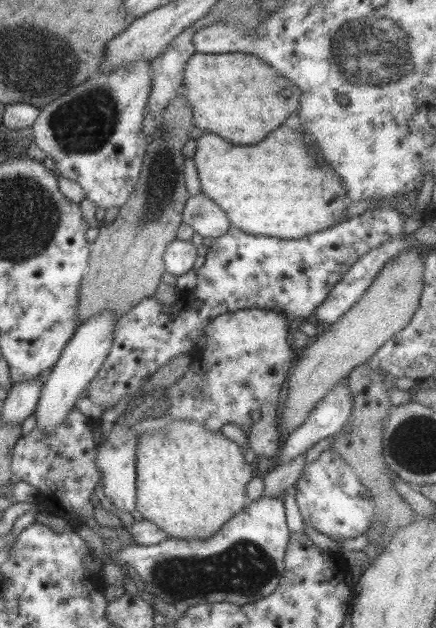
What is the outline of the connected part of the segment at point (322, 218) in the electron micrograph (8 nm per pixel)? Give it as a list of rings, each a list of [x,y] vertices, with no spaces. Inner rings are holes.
[[[290,123],[280,125],[255,145],[233,145],[222,137],[202,131],[197,139],[196,152],[192,157],[198,180],[200,193],[210,198],[226,214],[229,225],[244,233],[255,236],[270,236],[280,239],[296,239],[306,237],[322,229],[332,227],[344,221],[346,205],[346,189],[343,180],[326,163],[318,163],[316,149],[306,141],[300,131],[286,127]]]

